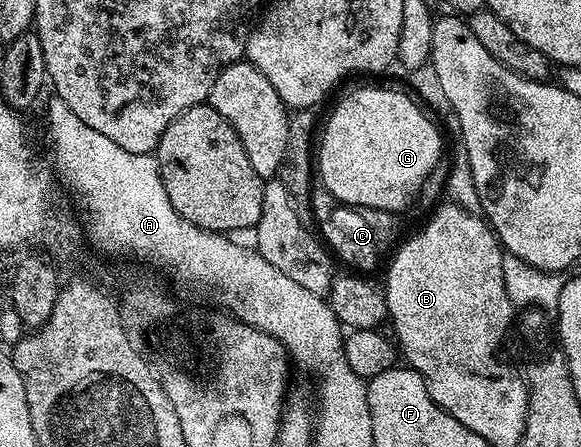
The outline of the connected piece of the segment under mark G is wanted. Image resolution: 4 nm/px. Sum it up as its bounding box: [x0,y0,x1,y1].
[315,89,443,214]

